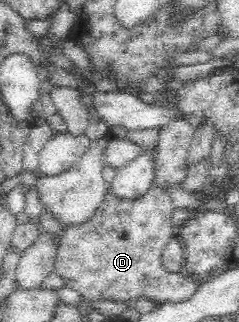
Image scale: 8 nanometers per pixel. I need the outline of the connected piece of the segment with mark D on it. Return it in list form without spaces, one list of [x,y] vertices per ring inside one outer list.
[[[152,185],[149,192],[138,199],[118,197],[117,203],[116,206],[113,202],[101,202],[91,220],[64,228],[54,261],[54,271],[64,280],[64,286],[79,292],[80,298],[88,302],[112,300],[131,304],[135,299],[144,297],[160,305],[167,301],[177,302],[189,298],[195,292],[199,281],[180,273],[171,275],[161,269],[162,251],[175,238],[174,225],[171,223],[174,207],[169,194]]]

